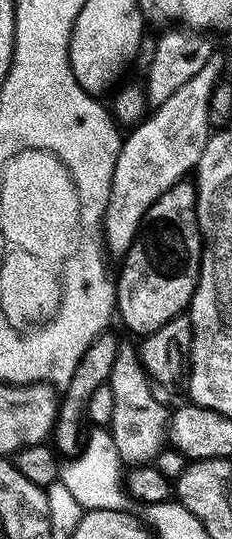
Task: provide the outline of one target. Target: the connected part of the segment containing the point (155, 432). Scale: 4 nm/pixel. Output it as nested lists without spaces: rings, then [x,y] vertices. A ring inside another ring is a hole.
[[[120,342],[109,384],[113,393],[113,413],[109,430],[113,445],[117,445],[120,459],[127,465],[150,464],[168,442],[169,407],[155,396],[156,388],[139,359],[135,343]]]

